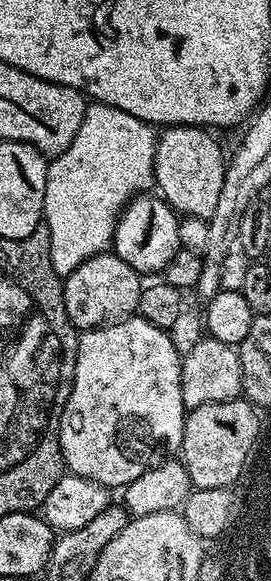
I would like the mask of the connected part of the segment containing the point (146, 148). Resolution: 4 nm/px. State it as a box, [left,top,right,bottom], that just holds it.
[43,102,157,278]

